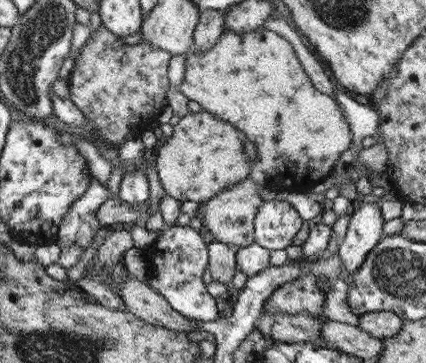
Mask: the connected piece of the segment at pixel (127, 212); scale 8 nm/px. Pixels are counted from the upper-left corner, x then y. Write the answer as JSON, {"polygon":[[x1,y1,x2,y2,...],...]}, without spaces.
{"polygon":[[106,199,100,208,96,209,96,222,102,227,116,223,135,222,138,218,146,220,149,200,142,204,126,204,119,199]]}

